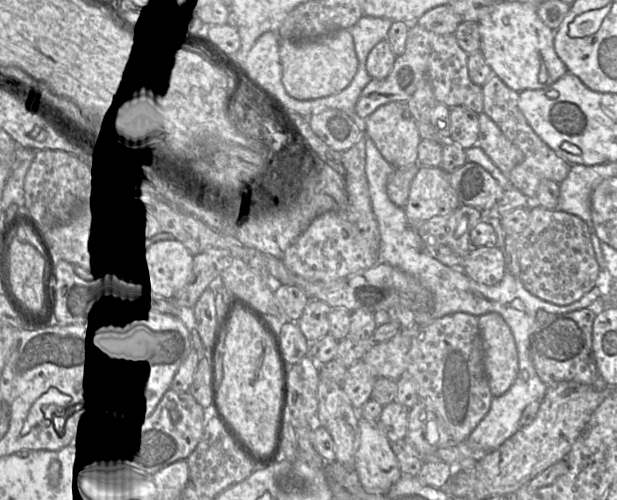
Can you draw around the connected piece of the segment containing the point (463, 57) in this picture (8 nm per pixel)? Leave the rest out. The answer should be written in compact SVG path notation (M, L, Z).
M408 24L409 30L405 44L405 51L401 56L396 57L393 68L389 75L382 80L371 81L364 87L355 105L357 115L366 120L376 109L390 102L406 103L417 90L421 80L428 80L437 103L453 108L465 106L477 115L483 113L483 91L482 87L475 85L468 74L468 54L463 51L457 43L454 34L438 35L427 31L417 24Z

